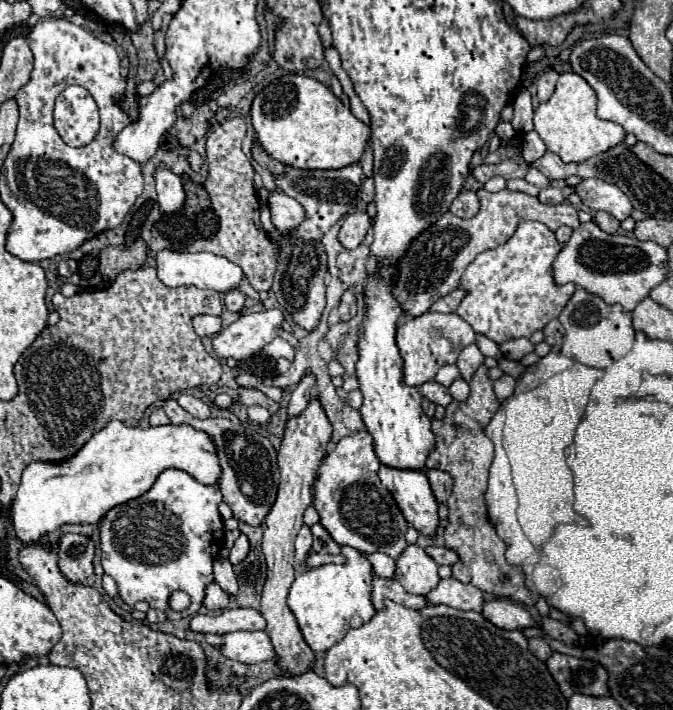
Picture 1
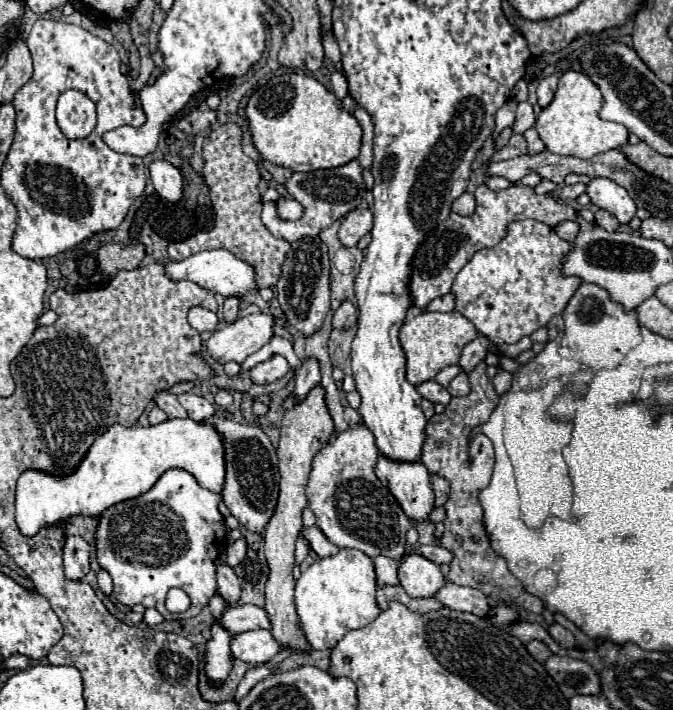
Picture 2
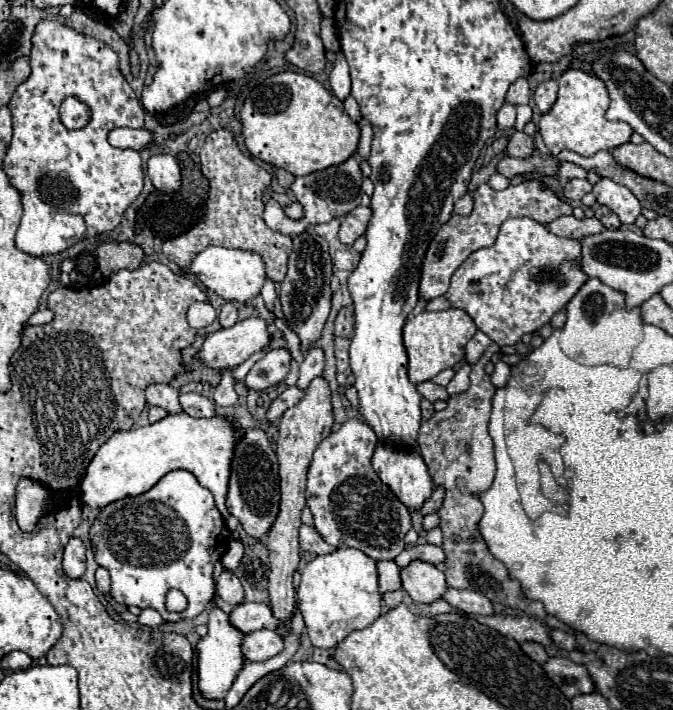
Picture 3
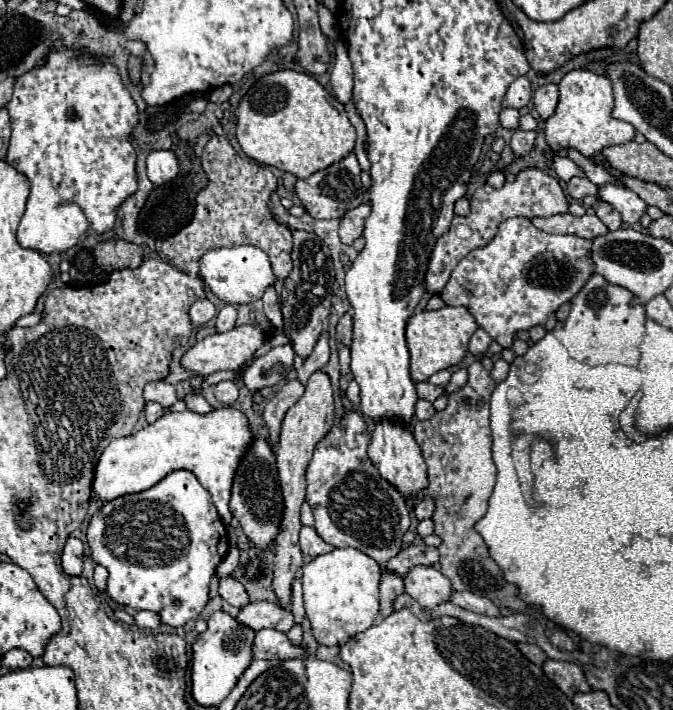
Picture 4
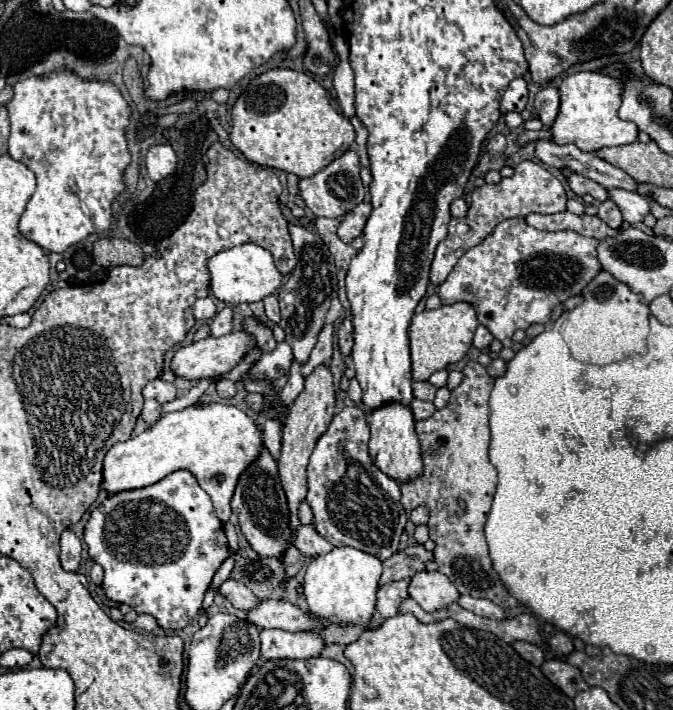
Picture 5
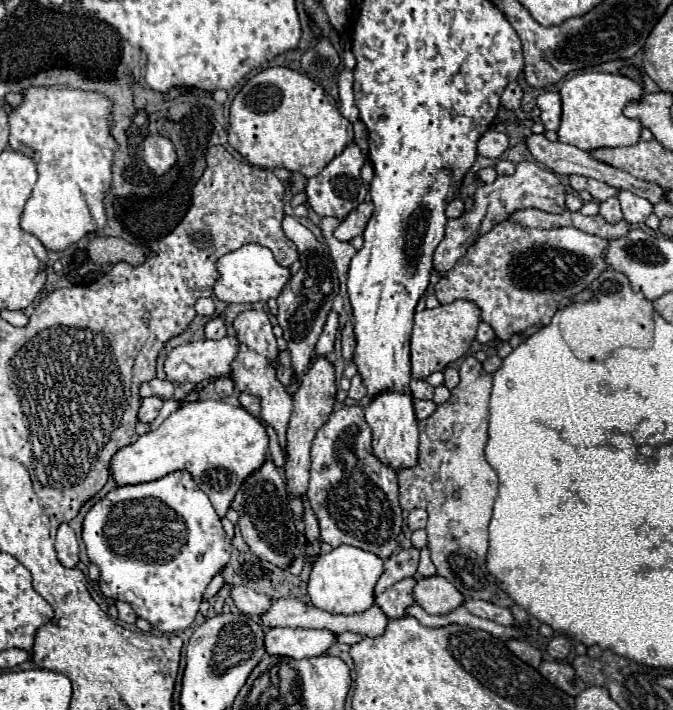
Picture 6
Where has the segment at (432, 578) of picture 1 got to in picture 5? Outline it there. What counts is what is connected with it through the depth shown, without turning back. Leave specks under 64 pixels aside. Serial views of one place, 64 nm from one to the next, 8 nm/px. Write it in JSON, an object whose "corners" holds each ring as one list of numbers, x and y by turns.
{"corners":[[420,570,416,576,412,576,408,586,410,598,414,598,426,612,440,610,452,602,458,600,456,586,444,576,442,572,428,572]]}

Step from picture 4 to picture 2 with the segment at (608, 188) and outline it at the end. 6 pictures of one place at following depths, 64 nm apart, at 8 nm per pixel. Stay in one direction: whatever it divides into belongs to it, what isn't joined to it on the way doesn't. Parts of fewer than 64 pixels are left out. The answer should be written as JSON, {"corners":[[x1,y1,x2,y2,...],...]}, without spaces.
{"corners":[[594,178,586,184,586,194,596,208,608,210,618,218,618,222,628,224,636,214,636,204,628,192,608,178]]}

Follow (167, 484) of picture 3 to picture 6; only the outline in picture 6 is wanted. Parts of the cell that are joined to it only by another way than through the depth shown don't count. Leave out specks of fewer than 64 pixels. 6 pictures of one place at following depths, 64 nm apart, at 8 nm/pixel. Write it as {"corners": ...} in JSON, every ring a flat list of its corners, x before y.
{"corners":[[178,470,156,482,116,486,98,500,84,518,82,540,90,562,100,568,100,590,112,600,128,602,138,618,146,618,158,632,188,628,200,608,210,580,228,564,232,544,208,496,196,486,190,472]]}

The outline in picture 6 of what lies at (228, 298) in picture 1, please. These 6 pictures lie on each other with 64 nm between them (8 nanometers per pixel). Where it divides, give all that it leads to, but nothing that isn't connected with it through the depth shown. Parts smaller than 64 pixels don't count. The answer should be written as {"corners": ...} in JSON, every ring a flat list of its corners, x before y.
{"corners":[[218,314,206,324,206,338,220,340,224,336,226,336,226,320,224,320,224,314]]}

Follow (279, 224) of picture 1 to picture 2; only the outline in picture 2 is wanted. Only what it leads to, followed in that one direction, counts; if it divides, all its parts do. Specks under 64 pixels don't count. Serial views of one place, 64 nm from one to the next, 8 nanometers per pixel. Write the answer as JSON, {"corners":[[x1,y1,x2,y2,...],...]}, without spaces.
{"corners":[[282,196,276,200,276,210,278,210,278,218,284,222,292,222,292,220,300,220,300,216,304,214,304,208,300,202,296,202,290,196]]}

